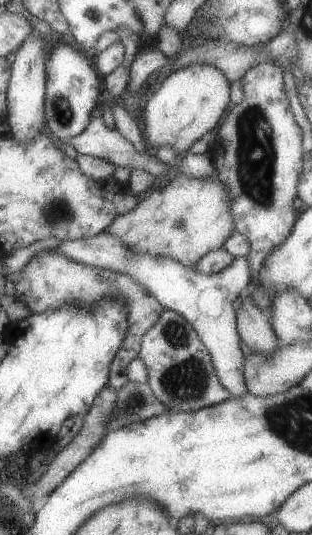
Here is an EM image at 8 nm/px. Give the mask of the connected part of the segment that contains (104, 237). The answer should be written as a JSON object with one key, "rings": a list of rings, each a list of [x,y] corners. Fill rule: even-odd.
{"rings":[[[101,232],[93,238],[62,241],[57,248],[63,256],[87,264],[92,268],[101,268],[121,273],[133,278],[137,284],[149,290],[161,306],[181,314],[191,326],[209,352],[219,378],[219,384],[229,392],[229,398],[239,398],[249,394],[244,378],[241,338],[237,329],[235,303],[242,293],[246,293],[252,284],[251,268],[247,258],[235,258],[231,266],[216,274],[201,274],[197,268],[185,266],[173,258],[151,256],[145,252],[133,252],[123,246],[113,234]]]}

